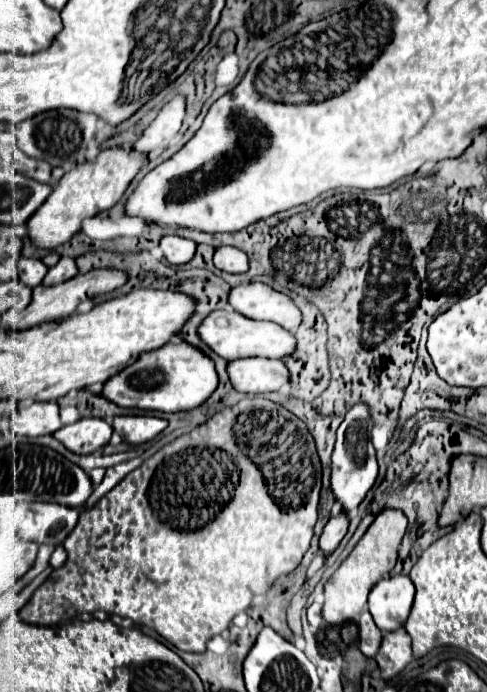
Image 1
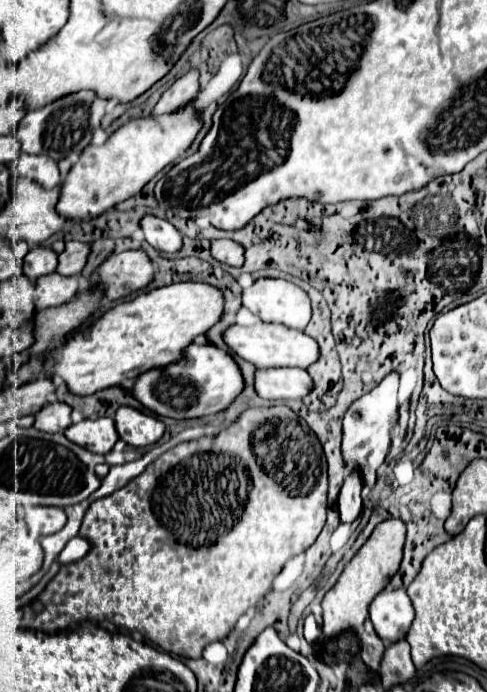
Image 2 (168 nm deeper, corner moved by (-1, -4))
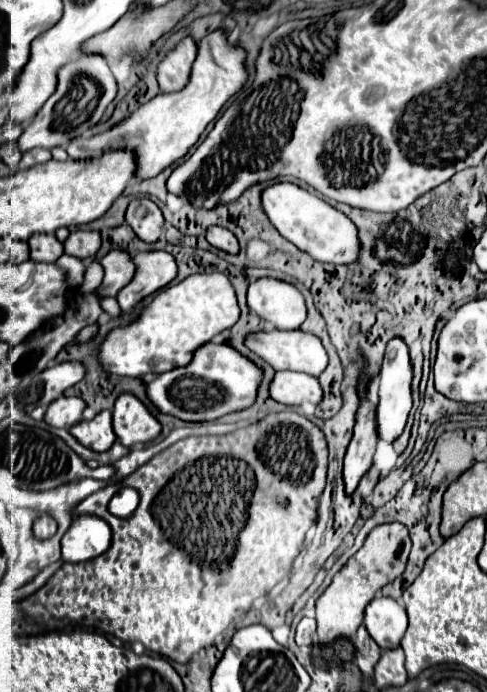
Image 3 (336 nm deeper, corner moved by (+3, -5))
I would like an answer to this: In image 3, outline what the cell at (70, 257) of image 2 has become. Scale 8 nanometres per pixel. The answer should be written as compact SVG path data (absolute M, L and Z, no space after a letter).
M73 231L67 239L65 239L65 253L75 255L79 259L89 259L93 257L99 247L101 247L101 233L99 231Z

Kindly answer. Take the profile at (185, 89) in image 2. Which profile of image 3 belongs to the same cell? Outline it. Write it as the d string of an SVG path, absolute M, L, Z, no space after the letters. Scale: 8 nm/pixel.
M193 37L181 39L157 65L157 81L161 91L179 91L187 83L191 63L195 61L197 45Z

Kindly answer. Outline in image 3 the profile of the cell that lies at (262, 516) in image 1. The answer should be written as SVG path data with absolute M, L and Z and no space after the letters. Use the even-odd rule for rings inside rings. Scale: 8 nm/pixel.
M281 411L281 413L273 413L267 415L263 421L253 423L245 429L237 429L229 435L203 435L203 437L185 437L177 443L173 443L171 447L163 449L159 455L151 457L147 463L143 463L139 469L135 469L129 477L123 479L125 487L133 487L139 491L139 505L133 511L131 517L115 517L107 511L107 503L111 499L111 495L117 491L117 487L103 487L99 491L95 491L93 495L89 495L87 499L83 499L75 511L87 511L91 515L99 515L101 519L105 519L113 531L113 539L111 545L107 549L107 553L101 553L99 557L91 559L91 561L83 561L77 565L63 565L39 591L35 591L33 595L29 595L27 599L23 599L19 603L23 619L21 623L25 623L25 631L27 633L49 633L49 631L57 631L61 629L61 625L67 623L79 623L91 629L101 629L105 633L111 633L115 637L119 637L125 643L135 643L139 641L145 649L161 653L177 663L187 663L191 659L191 655L195 655L199 649L213 645L215 637L221 635L237 617L245 615L253 601L259 597L265 597L281 579L289 577L291 567L295 557L299 555L301 547L303 547L303 539L305 533L309 531L309 527L315 523L317 519L317 503L319 503L319 495L325 487L325 475L327 475L327 441L323 431L313 425L309 419L293 413L293 411ZM211 461L227 461L229 469L227 469L227 477L225 479L217 479L217 475L211 475Z

